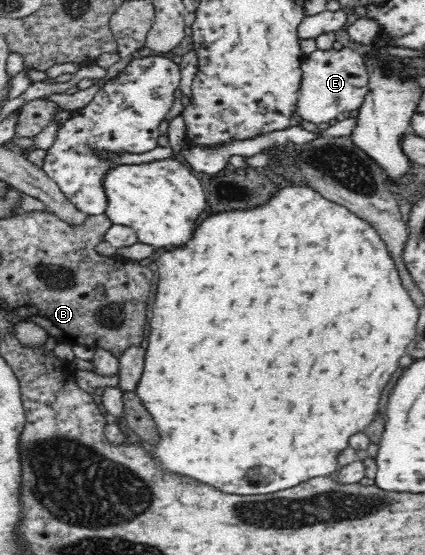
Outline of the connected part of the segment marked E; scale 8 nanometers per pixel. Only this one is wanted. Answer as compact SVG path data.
M318 48L299 58L302 71L296 112L302 120L316 126L327 126L336 122L345 112L359 109L369 91L369 72L363 58L349 48L341 50L319 50Z

